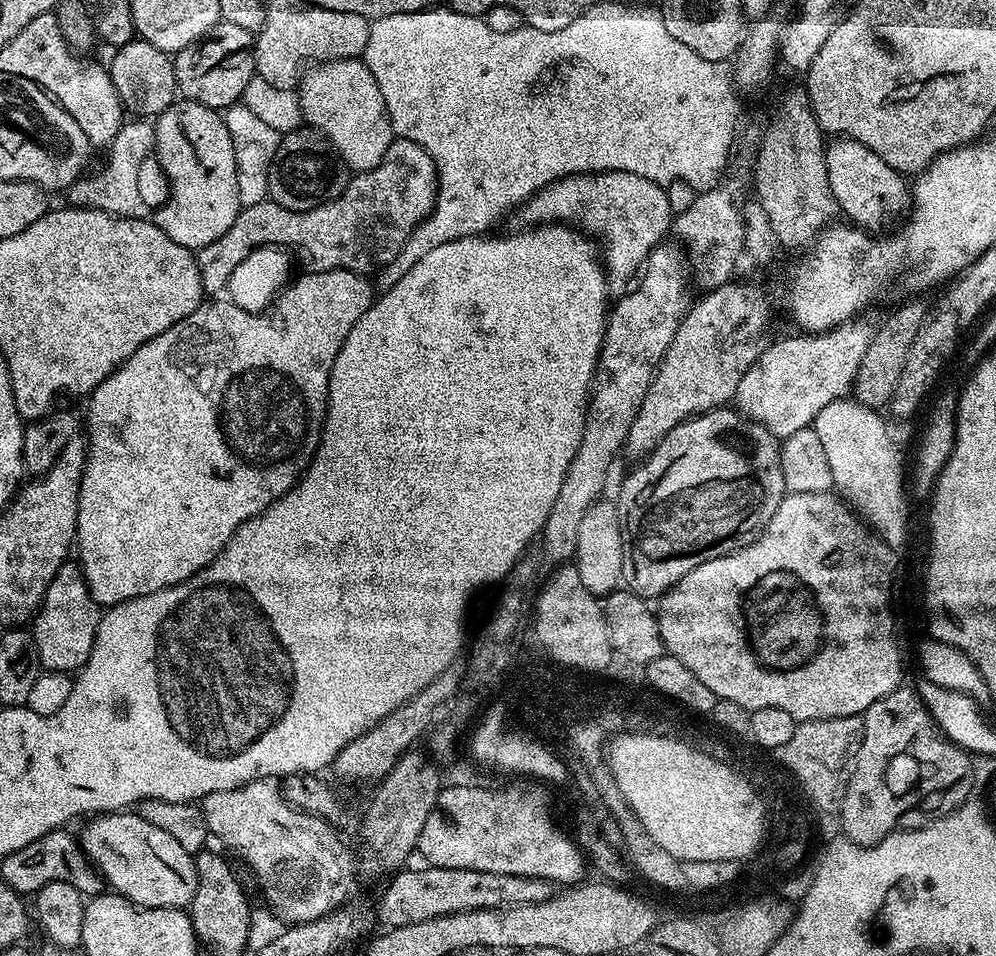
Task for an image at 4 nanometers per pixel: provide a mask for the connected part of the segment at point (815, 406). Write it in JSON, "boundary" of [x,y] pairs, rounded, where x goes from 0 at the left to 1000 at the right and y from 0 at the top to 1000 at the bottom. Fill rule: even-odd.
{"boundary":[[[863,334],[845,337],[831,347],[791,351],[768,363],[741,400],[737,423],[743,434],[786,458],[812,447],[833,421],[850,415],[878,346],[878,339]]]}

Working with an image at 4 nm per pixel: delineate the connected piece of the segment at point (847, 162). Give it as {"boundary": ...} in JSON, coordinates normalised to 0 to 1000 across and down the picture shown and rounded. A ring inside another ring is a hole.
{"boundary":[[[850,144],[830,147],[827,164],[829,182],[833,182],[833,199],[839,208],[840,219],[847,222],[858,237],[877,245],[895,240],[896,226],[907,227],[914,218],[914,192],[905,181],[898,179],[878,157],[865,153],[865,149]]]}

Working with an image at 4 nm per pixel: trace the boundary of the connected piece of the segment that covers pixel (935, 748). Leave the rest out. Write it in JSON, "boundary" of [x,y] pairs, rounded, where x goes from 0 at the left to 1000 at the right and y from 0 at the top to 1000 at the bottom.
{"boundary":[[[905,718],[899,720],[897,724],[890,730],[886,730],[882,734],[878,734],[878,738],[873,738],[865,747],[867,750],[867,771],[865,772],[865,779],[868,780],[867,787],[864,787],[863,797],[855,806],[855,813],[851,818],[851,825],[847,831],[847,837],[843,840],[843,855],[841,857],[842,865],[847,865],[846,873],[855,882],[863,884],[864,887],[871,887],[874,883],[886,881],[886,877],[890,877],[894,871],[901,869],[905,865],[904,862],[911,856],[915,849],[924,849],[930,851],[935,846],[953,846],[956,844],[965,844],[969,838],[970,821],[974,818],[974,808],[972,802],[975,800],[973,788],[965,782],[962,778],[957,778],[951,770],[945,766],[943,759],[940,758],[938,752],[932,745],[932,740],[928,736],[928,731],[925,730],[924,725],[916,718]]]}

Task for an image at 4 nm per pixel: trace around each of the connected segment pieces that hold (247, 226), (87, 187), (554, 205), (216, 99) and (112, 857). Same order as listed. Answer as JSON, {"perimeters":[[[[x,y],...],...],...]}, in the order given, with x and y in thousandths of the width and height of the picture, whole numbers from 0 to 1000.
{"perimeters":[[[[395,145],[394,152],[388,157],[384,169],[370,180],[356,181],[345,196],[345,201],[326,213],[315,215],[306,222],[296,222],[287,215],[279,215],[271,207],[259,211],[250,218],[242,218],[235,236],[223,245],[215,253],[196,265],[199,282],[203,291],[206,306],[224,306],[229,299],[232,285],[252,263],[264,256],[280,256],[292,262],[311,285],[330,285],[336,280],[346,280],[352,285],[373,287],[386,281],[394,274],[400,262],[412,249],[412,245],[427,230],[438,210],[438,175],[424,153],[411,146]]],[[[133,123],[121,130],[118,140],[106,155],[106,159],[112,162],[108,173],[93,188],[87,188],[87,186],[75,188],[66,198],[67,212],[73,218],[97,218],[115,226],[133,226],[137,230],[146,229],[151,219],[144,213],[144,207],[140,203],[141,176],[144,167],[154,158],[156,149],[157,135],[148,124]]],[[[588,180],[580,184],[566,184],[555,192],[541,197],[535,205],[526,210],[525,222],[531,235],[561,232],[577,236],[600,253],[604,260],[604,275],[609,288],[614,291],[629,288],[634,280],[642,281],[650,273],[659,256],[672,246],[677,225],[671,202],[664,194],[653,190],[653,186],[645,186],[633,180]]],[[[219,24],[203,36],[203,40],[191,44],[191,48],[176,55],[177,90],[184,104],[224,115],[244,101],[247,90],[257,78],[255,38],[245,28],[244,24]]],[[[133,847],[96,851],[89,858],[92,859],[85,864],[84,871],[78,874],[80,887],[115,936],[124,937],[131,945],[140,946],[143,950],[188,951],[192,947],[197,930],[197,902],[194,892],[183,889],[182,883],[171,877],[167,868],[159,868],[159,864],[147,860],[147,856]]]]}

